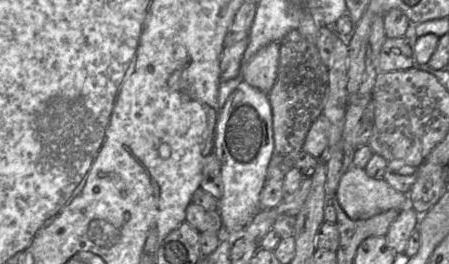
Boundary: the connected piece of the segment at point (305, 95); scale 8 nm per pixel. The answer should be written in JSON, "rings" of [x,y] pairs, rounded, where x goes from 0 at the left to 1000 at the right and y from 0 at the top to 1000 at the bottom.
{"rings":[[[661,110],[648,114],[626,155],[624,155],[624,186],[621,186],[621,231],[619,231],[619,261],[617,261],[617,292],[615,307],[597,352],[599,386],[604,394],[606,413],[606,466],[608,466],[608,519],[610,519],[610,564],[606,576],[606,591],[601,614],[597,621],[592,682],[630,682],[635,663],[644,652],[644,644],[657,633],[657,614],[661,602],[664,580],[673,568],[679,523],[693,485],[697,462],[717,432],[722,394],[728,367],[733,314],[733,269],[731,258],[722,246],[715,227],[710,193],[706,174],[688,155],[684,155]]]}

